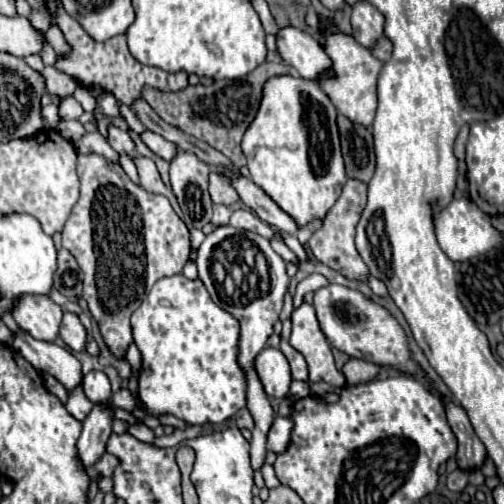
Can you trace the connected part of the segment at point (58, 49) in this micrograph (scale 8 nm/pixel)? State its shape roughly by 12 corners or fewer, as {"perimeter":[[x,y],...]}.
{"perimeter":[[53,27],[47,31],[47,41],[59,55],[69,49],[61,31]]}

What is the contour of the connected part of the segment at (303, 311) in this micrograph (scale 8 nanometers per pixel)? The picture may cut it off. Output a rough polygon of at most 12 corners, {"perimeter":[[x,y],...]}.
{"perimeter":[[315,309],[291,315],[291,347],[309,365],[309,381],[345,387]]}

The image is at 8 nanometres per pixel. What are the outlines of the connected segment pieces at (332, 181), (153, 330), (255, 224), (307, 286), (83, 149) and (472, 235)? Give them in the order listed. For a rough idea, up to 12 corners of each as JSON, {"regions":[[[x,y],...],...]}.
{"regions":[[[265,83],[241,141],[253,183],[299,227],[347,181],[331,99]],[[159,279],[133,313],[151,417],[245,407],[239,323],[199,279]],[[249,209],[233,211],[229,225],[273,237],[273,229]],[[309,275],[297,285],[293,305],[301,305],[301,297],[309,291],[325,287],[323,275]],[[85,133],[75,149],[119,163],[119,153],[99,133]],[[467,197],[433,215],[439,247],[455,263],[503,235]]]}

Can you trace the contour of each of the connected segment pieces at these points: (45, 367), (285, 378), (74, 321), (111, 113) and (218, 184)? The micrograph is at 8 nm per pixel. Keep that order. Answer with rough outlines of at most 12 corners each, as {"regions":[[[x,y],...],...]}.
{"regions":[[[15,335],[13,347],[67,391],[83,381],[73,353]],[[265,347],[255,369],[269,397],[281,399],[291,385],[289,363]],[[63,315],[59,337],[73,351],[87,349],[87,329]],[[99,95],[103,117],[121,117],[119,103],[113,95]],[[215,171],[209,175],[213,203],[227,207],[239,201],[233,187]]]}

